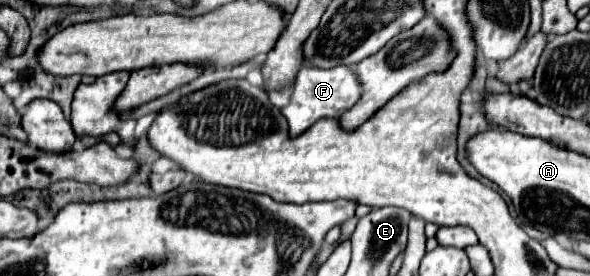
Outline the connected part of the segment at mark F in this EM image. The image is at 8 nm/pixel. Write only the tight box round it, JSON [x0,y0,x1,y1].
[281,66,359,138]

